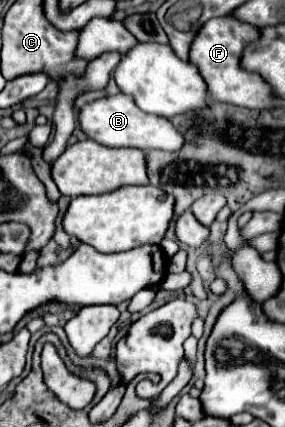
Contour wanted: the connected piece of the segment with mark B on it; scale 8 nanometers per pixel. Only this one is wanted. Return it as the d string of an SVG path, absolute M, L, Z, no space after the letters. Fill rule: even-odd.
M115 94L97 98L81 108L77 114L79 128L89 140L95 140L103 146L131 146L139 150L179 150L183 146L183 136L173 128L167 118L151 116L135 108L135 102L129 96Z

